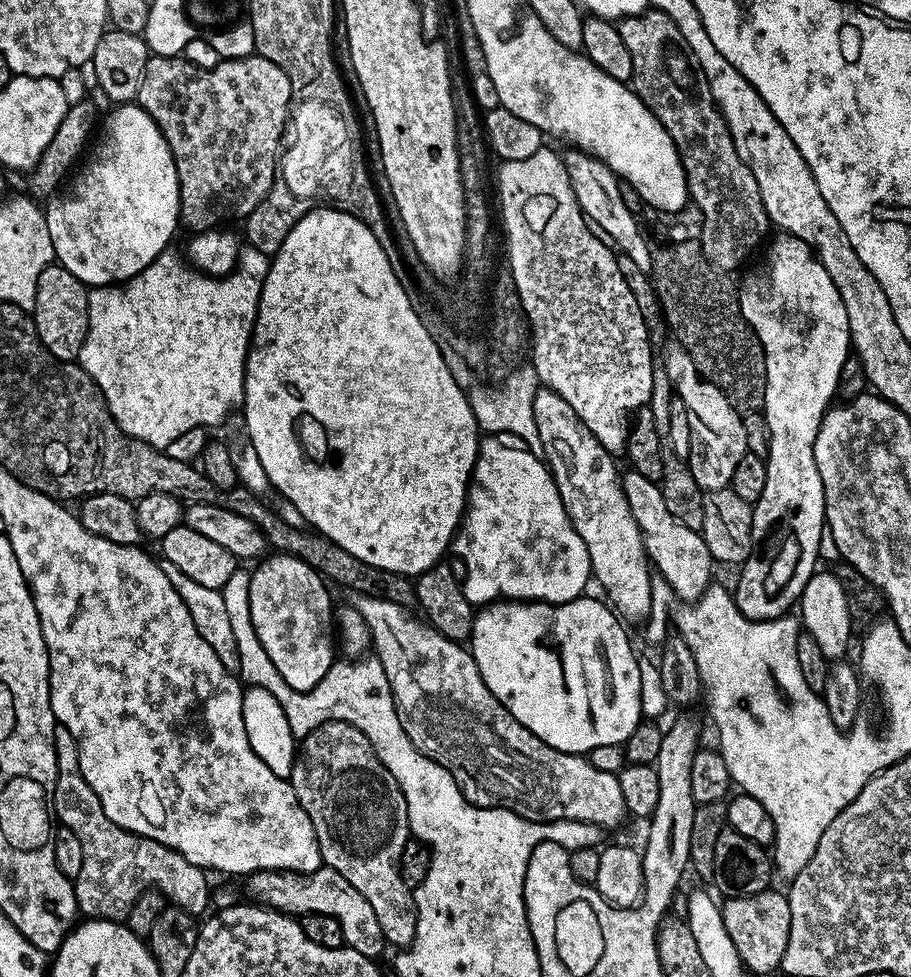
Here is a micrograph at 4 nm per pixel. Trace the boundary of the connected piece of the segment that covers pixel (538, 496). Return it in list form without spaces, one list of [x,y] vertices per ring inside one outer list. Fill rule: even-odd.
[[[484,438],[468,480],[468,498],[464,515],[454,537],[454,552],[464,563],[460,585],[473,606],[502,600],[565,604],[585,595],[584,588],[593,579],[586,542],[574,530],[564,509],[552,471],[535,452],[500,438]]]

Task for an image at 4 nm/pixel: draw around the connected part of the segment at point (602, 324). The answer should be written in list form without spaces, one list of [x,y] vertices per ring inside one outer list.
[[[541,146],[537,152],[530,154],[530,158],[506,160],[499,166],[501,167],[500,212],[504,215],[504,232],[508,235],[508,259],[506,259],[506,264],[513,272],[522,306],[528,316],[531,328],[530,355],[532,354],[532,357],[530,357],[530,363],[536,370],[537,381],[543,387],[554,390],[559,396],[566,398],[566,402],[570,402],[570,410],[574,410],[574,414],[578,414],[578,418],[582,418],[582,422],[590,430],[590,434],[594,434],[594,438],[598,438],[598,442],[602,442],[602,446],[606,451],[613,454],[623,453],[628,441],[630,417],[637,410],[645,407],[651,398],[651,372],[654,369],[652,355],[654,355],[654,349],[648,340],[646,324],[643,322],[641,311],[638,310],[638,304],[635,302],[626,280],[622,278],[621,271],[618,270],[617,253],[593,231],[584,213],[580,211],[580,203],[576,201],[576,195],[570,186],[568,168],[564,165],[559,151],[557,153],[551,152],[548,146]]]

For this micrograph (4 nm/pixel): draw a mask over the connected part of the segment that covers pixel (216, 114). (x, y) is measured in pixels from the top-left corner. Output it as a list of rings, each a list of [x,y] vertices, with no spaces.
[[[255,54],[239,56],[237,60],[224,58],[216,62],[220,64],[214,65],[213,68],[199,68],[198,65],[191,64],[190,61],[184,59],[180,56],[149,55],[142,78],[142,86],[138,90],[136,100],[140,107],[146,110],[146,114],[150,114],[150,118],[154,118],[158,130],[170,146],[170,154],[174,158],[174,166],[178,174],[178,186],[180,187],[179,223],[183,227],[185,224],[186,227],[192,228],[193,233],[198,233],[219,229],[221,226],[227,225],[224,224],[227,220],[243,221],[244,217],[250,214],[250,210],[254,210],[254,206],[258,206],[258,202],[262,202],[262,198],[266,198],[272,191],[272,184],[278,179],[278,157],[282,152],[282,141],[286,136],[286,125],[290,120],[290,105],[293,103],[293,98],[290,78],[286,78],[286,70],[274,66],[274,62],[261,56]]]

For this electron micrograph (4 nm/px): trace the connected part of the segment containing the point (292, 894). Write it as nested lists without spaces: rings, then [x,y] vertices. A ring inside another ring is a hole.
[[[321,866],[310,872],[255,872],[248,882],[248,888],[253,895],[251,897],[263,907],[295,914],[297,917],[305,916],[308,912],[317,912],[338,918],[345,945],[358,950],[358,954],[376,958],[379,957],[379,952],[386,948],[382,926],[378,926],[378,918],[374,915],[370,902],[333,868]]]

